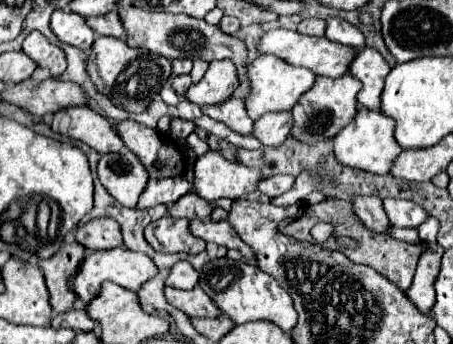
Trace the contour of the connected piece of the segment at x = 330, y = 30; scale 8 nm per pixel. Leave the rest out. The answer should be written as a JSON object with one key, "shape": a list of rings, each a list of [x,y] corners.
{"shape":[[[339,16],[327,18],[325,36],[329,40],[335,40],[335,42],[341,42],[341,44],[347,44],[347,46],[353,46],[357,50],[363,50],[365,48],[365,36],[363,36],[363,32],[357,26],[349,24],[345,18],[339,18]]]}

